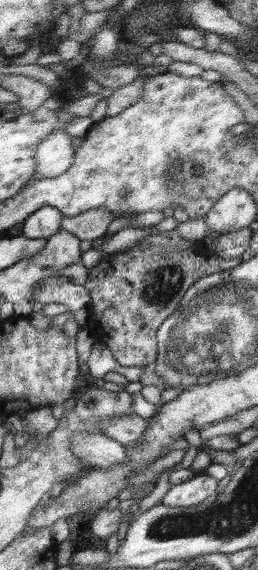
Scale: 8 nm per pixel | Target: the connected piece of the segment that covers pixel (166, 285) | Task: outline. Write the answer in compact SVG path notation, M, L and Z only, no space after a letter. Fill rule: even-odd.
M176 229L153 234L152 232L138 240L132 247L109 254L102 249L103 242L108 240L113 234L105 233L103 237L92 241L91 248L97 250L102 255L97 266L90 268L88 279L84 288L88 290L88 295L92 299L92 314L84 325L90 336L96 343L104 344L114 356L114 359L121 366L136 366L144 368L147 365L154 365L159 357L159 328L172 314L178 310L180 298L183 298L191 286L196 281L202 280L214 272L230 270L238 266L241 257L224 260L208 250L202 241L188 240L182 238Z

